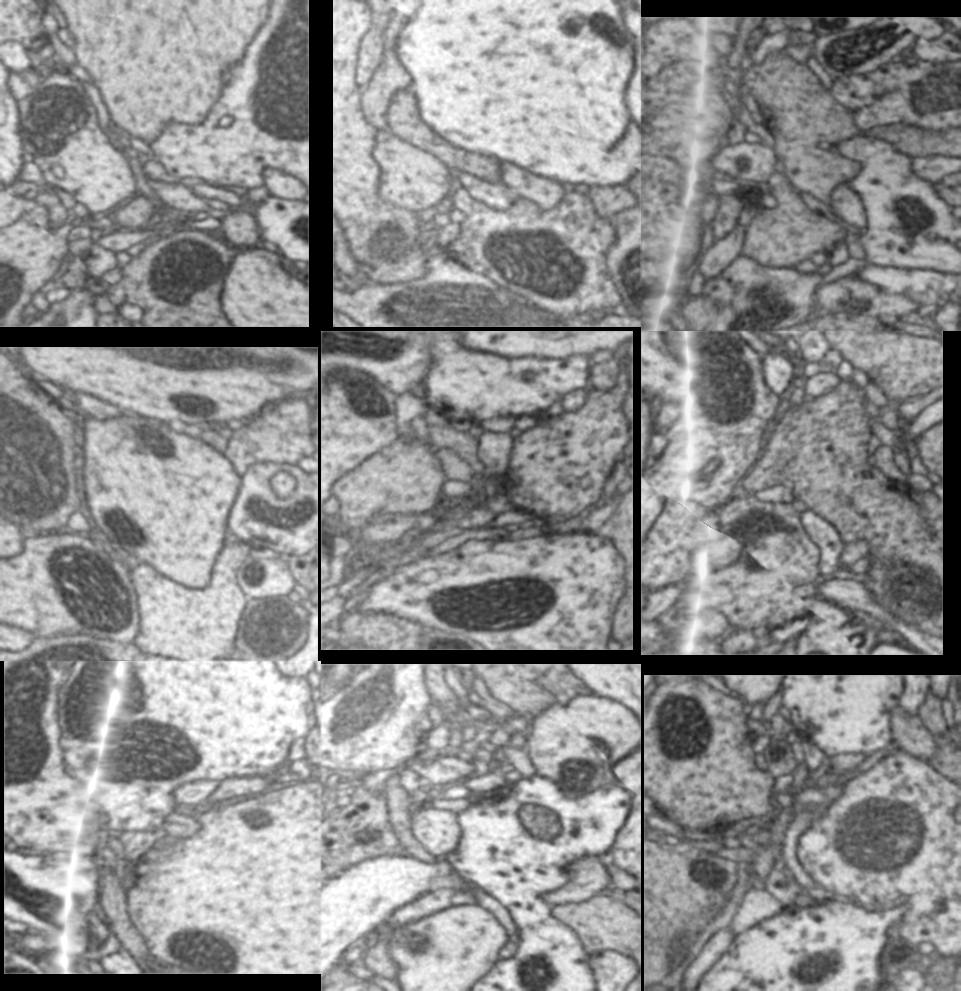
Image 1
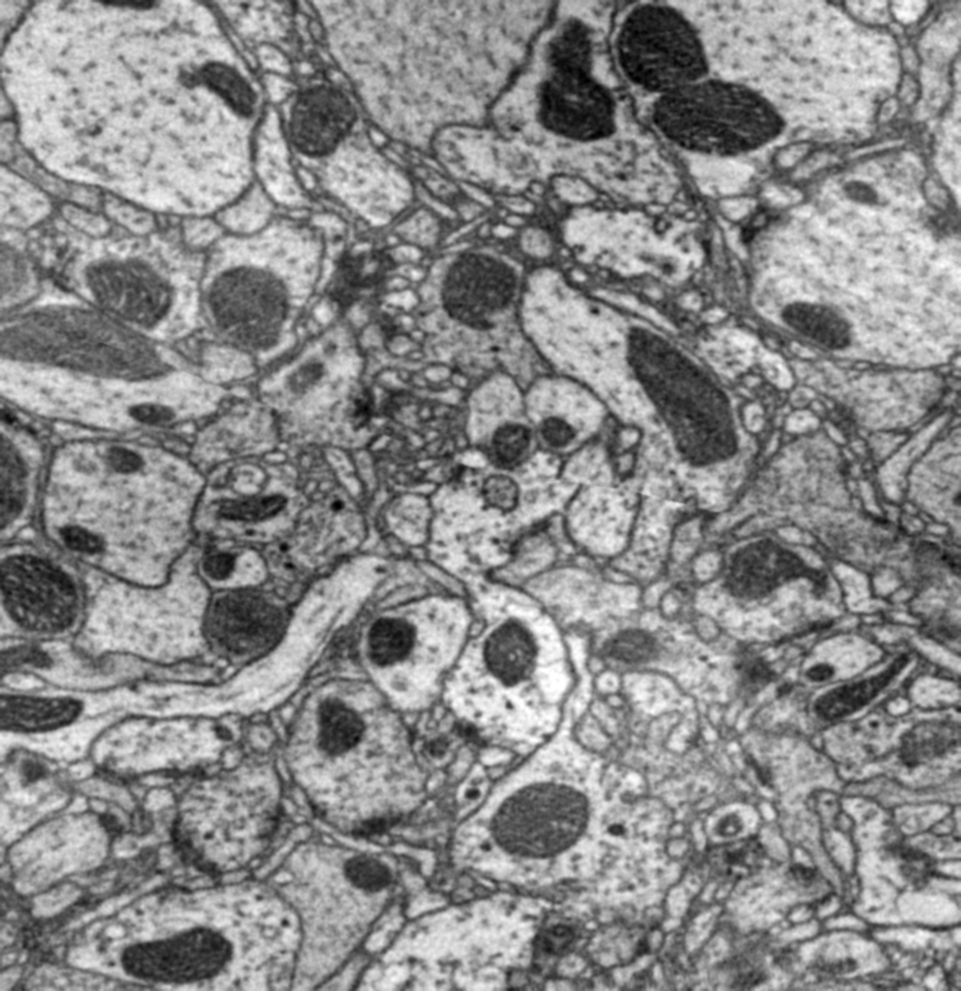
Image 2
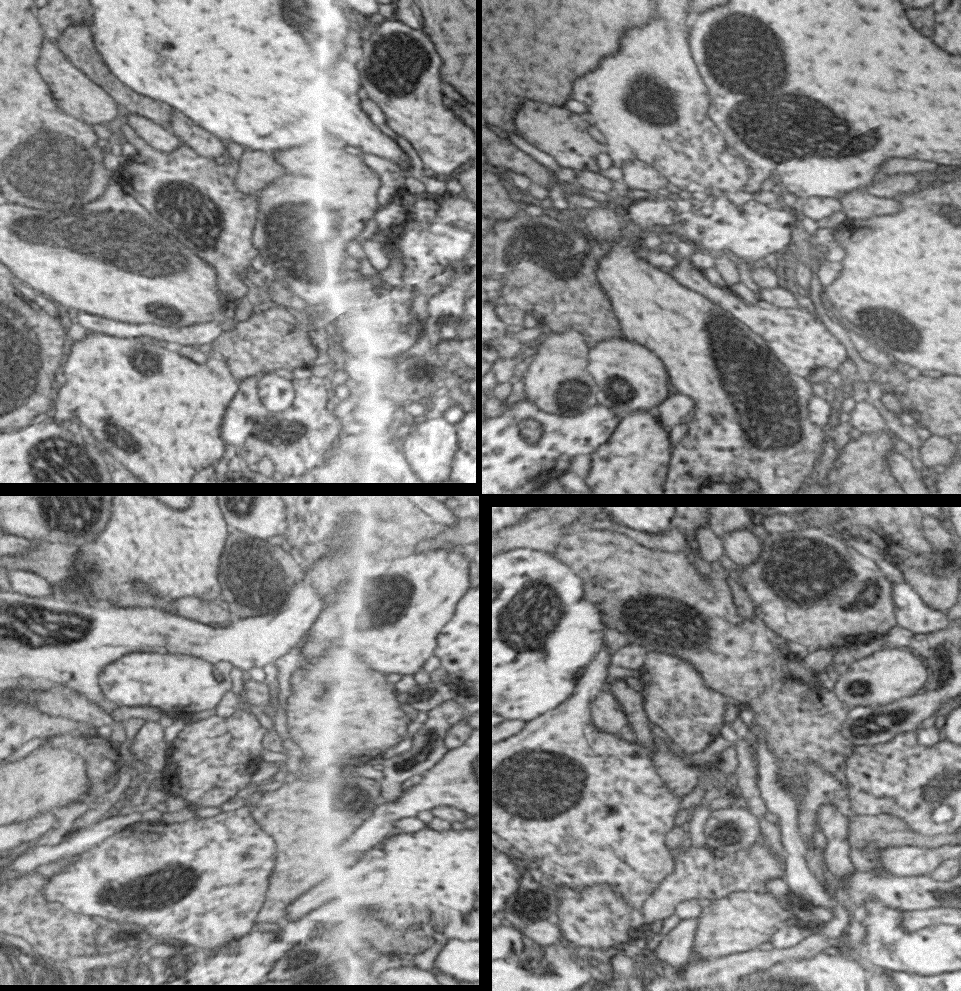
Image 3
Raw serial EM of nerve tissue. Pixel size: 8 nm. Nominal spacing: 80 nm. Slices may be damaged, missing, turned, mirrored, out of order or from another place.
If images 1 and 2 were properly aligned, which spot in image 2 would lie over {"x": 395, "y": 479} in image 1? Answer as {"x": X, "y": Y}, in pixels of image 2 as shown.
{"x": 68, "y": 840}

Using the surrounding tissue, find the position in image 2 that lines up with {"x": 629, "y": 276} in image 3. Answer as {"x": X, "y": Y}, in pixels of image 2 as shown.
{"x": 556, "y": 314}

